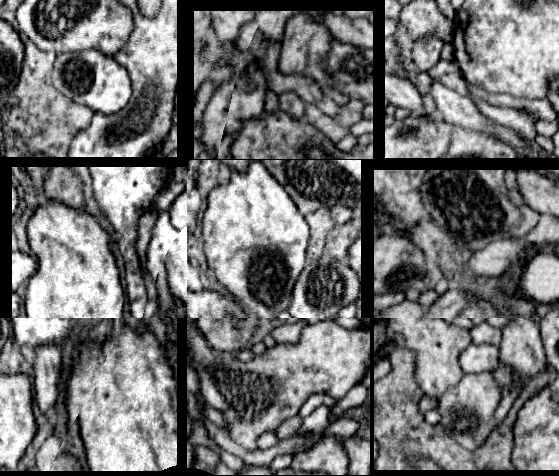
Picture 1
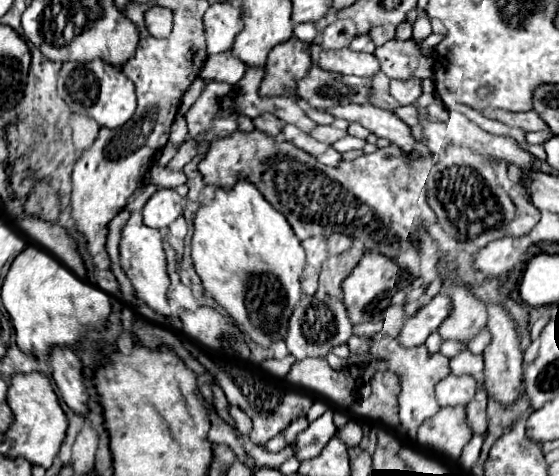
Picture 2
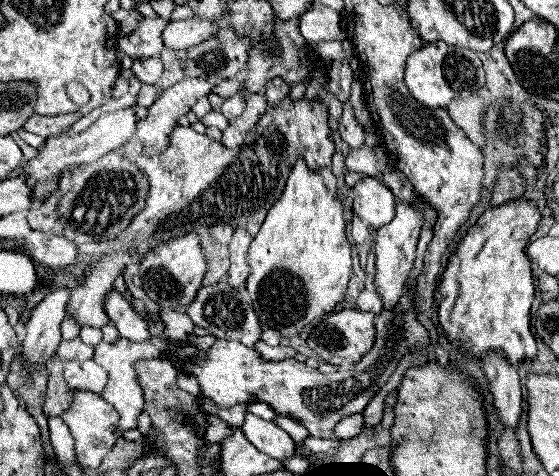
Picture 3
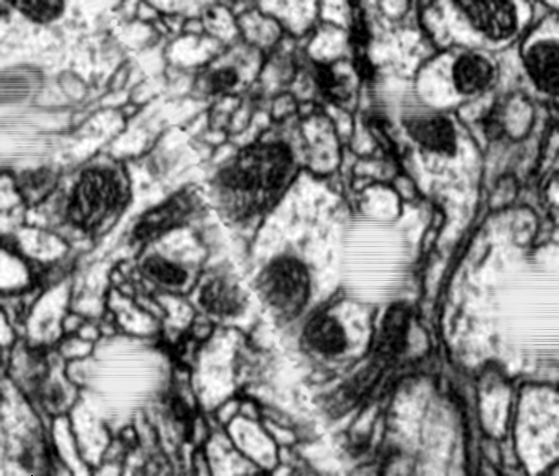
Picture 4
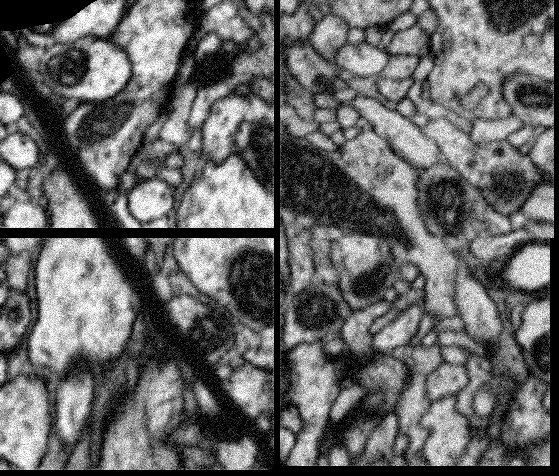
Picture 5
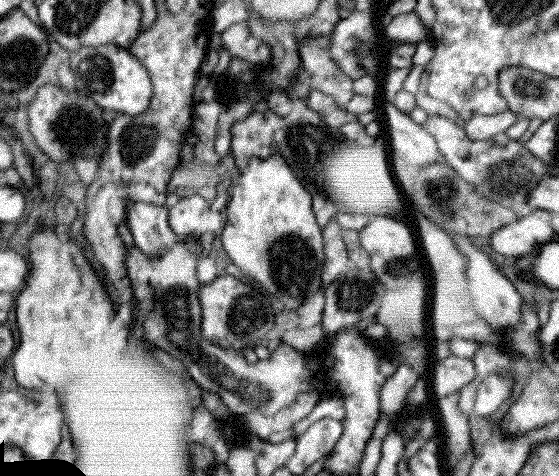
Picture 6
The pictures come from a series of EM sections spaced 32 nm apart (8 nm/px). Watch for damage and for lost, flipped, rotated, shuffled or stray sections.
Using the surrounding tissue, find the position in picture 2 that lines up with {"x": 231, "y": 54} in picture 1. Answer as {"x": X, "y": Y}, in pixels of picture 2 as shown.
{"x": 221, "y": 63}

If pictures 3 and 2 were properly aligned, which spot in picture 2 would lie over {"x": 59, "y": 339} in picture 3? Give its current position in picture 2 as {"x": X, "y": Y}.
{"x": 484, "y": 354}

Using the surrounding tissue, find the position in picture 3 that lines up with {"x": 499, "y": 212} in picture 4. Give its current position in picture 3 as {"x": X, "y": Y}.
{"x": 500, "y": 210}

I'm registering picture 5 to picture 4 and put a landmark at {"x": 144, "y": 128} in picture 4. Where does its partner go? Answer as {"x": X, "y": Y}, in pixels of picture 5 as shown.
{"x": 400, "y": 134}

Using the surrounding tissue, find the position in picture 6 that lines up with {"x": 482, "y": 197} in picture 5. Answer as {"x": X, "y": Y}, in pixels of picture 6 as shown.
{"x": 480, "y": 187}

